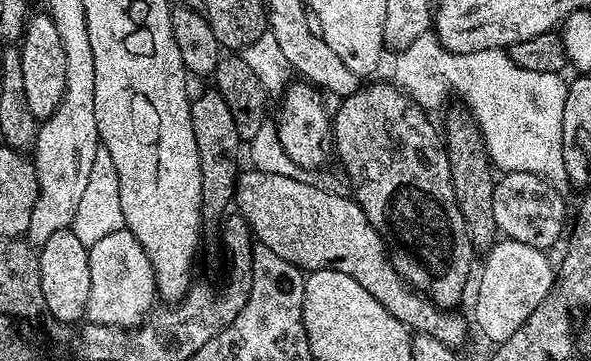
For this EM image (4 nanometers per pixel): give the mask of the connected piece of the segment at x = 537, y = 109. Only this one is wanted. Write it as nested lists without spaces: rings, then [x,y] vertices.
[[[502,49],[450,53],[447,61],[439,65],[439,73],[435,73],[435,97],[450,98],[455,92],[464,101],[460,102],[483,132],[487,156],[496,170],[503,173],[535,173],[552,185],[563,187],[568,184],[565,159],[561,151],[561,115],[565,115],[568,87],[568,82],[563,79],[557,73],[525,71],[525,67],[517,67],[517,63],[513,63],[510,52]]]

